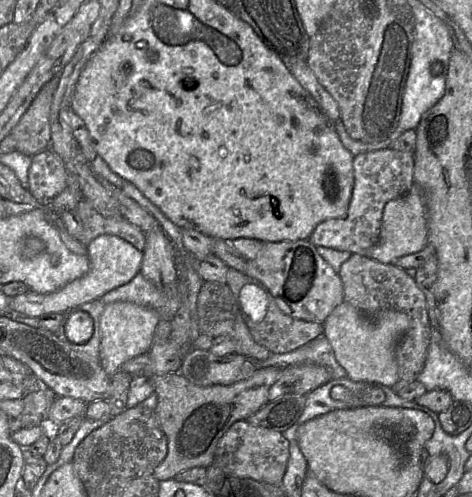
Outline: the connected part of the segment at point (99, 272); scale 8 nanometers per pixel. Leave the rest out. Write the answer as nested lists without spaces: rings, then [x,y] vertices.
[[[105,234],[87,245],[87,256],[90,269],[84,276],[52,293],[38,294],[28,291],[15,296],[10,301],[10,309],[32,318],[41,318],[52,313],[62,314],[81,304],[99,300],[104,294],[128,283],[139,273],[143,253],[119,237]]]

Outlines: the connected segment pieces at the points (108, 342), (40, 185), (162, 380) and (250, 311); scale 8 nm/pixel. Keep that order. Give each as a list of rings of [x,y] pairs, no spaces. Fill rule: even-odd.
[[[113,302],[105,305],[100,316],[99,351],[99,362],[104,371],[111,376],[126,361],[149,352],[155,328],[160,321],[154,310],[131,302]]]
[[[50,148],[31,158],[28,187],[40,202],[49,202],[67,188],[67,171],[63,161]]]
[[[274,366],[260,368],[250,378],[231,385],[199,386],[186,380],[179,372],[146,378],[152,384],[155,395],[153,412],[167,439],[167,454],[154,469],[154,477],[159,481],[173,479],[175,474],[183,470],[193,467],[207,468],[211,465],[217,443],[229,427],[236,421],[246,420],[269,402],[269,389],[278,380],[281,370]]]
[[[229,268],[226,284],[234,295],[241,315],[253,339],[272,353],[291,352],[323,334],[322,323],[308,322],[284,313],[267,287],[260,281]]]

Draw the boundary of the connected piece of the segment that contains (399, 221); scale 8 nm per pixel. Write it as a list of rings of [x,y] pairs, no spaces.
[[[413,185],[405,195],[388,201],[383,210],[378,242],[368,251],[368,257],[389,264],[399,257],[415,253],[428,244],[426,202],[420,188]]]

